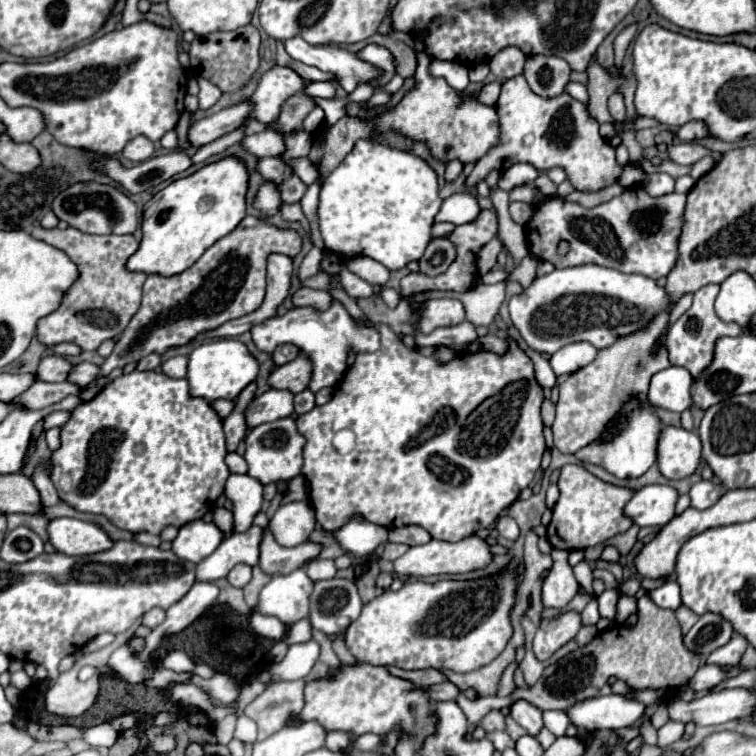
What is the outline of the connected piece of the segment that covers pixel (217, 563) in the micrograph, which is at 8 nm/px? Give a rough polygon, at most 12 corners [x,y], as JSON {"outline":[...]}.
{"outline":[[262,529],[234,533],[196,563],[196,581],[258,565]]}

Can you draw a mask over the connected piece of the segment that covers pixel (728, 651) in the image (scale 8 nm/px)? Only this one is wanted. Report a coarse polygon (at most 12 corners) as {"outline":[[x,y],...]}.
{"outline":[[734,635],[712,651],[706,663],[738,667],[748,639]]}

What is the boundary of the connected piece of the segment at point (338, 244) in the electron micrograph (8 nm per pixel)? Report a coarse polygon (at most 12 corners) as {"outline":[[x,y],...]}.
{"outline":[[358,139],[320,185],[340,259],[418,261],[442,205],[424,159]]}

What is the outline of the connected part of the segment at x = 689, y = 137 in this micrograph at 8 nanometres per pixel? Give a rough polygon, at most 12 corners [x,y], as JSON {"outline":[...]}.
{"outline":[[688,121],[678,127],[682,141],[700,141],[708,137],[708,129],[700,121]]}

